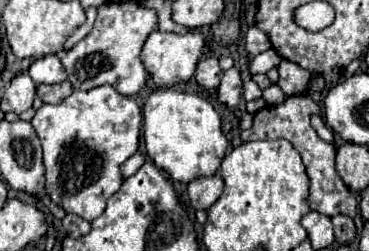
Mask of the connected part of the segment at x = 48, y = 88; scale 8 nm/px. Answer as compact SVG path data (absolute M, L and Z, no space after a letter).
M68 80L60 82L60 84L40 84L38 86L38 96L48 102L48 104L56 104L62 102L64 98L68 98L72 94L72 84Z

